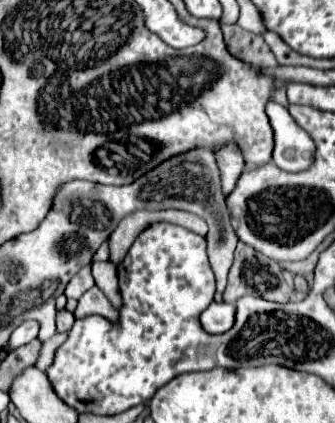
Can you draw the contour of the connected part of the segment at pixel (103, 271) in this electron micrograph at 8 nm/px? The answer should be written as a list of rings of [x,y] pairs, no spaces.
[[[93,263],[93,277],[99,285],[99,289],[109,295],[113,301],[113,307],[121,309],[121,295],[117,285],[117,267],[113,263]]]

